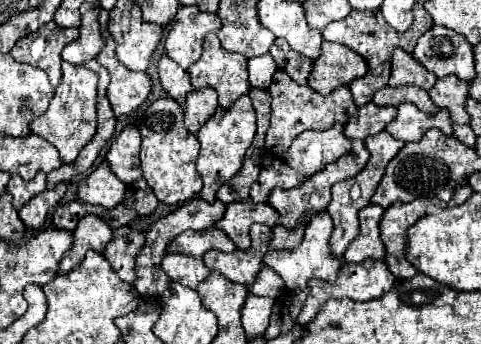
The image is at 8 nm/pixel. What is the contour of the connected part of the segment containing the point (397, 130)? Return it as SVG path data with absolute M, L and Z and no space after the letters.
M400 104L398 106L398 116L394 122L386 126L386 130L404 142L418 142L418 138L424 136L426 130L430 128L440 128L444 136L452 136L452 120L446 110L440 110L436 114L426 114L418 110L414 104Z

